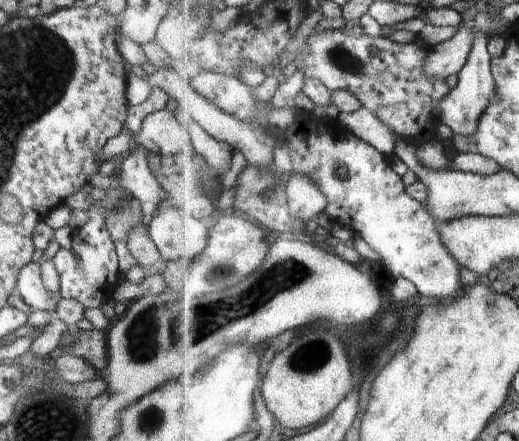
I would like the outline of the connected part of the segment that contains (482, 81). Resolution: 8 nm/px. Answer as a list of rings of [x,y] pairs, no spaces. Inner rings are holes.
[[[482,28],[475,29],[474,46],[470,51],[468,65],[459,75],[457,87],[437,105],[436,118],[439,122],[450,126],[454,131],[454,135],[475,137],[479,133],[481,119],[497,99],[497,83],[493,76],[493,57],[489,50],[490,42],[491,37],[486,32],[482,32]]]

